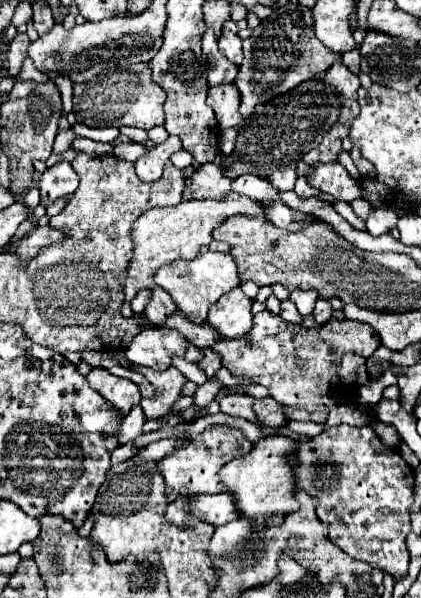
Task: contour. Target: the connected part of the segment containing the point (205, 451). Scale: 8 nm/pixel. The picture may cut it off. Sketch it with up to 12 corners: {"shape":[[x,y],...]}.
{"shape":[[212,426],[158,462],[166,496],[226,492],[220,468],[250,450]]}

